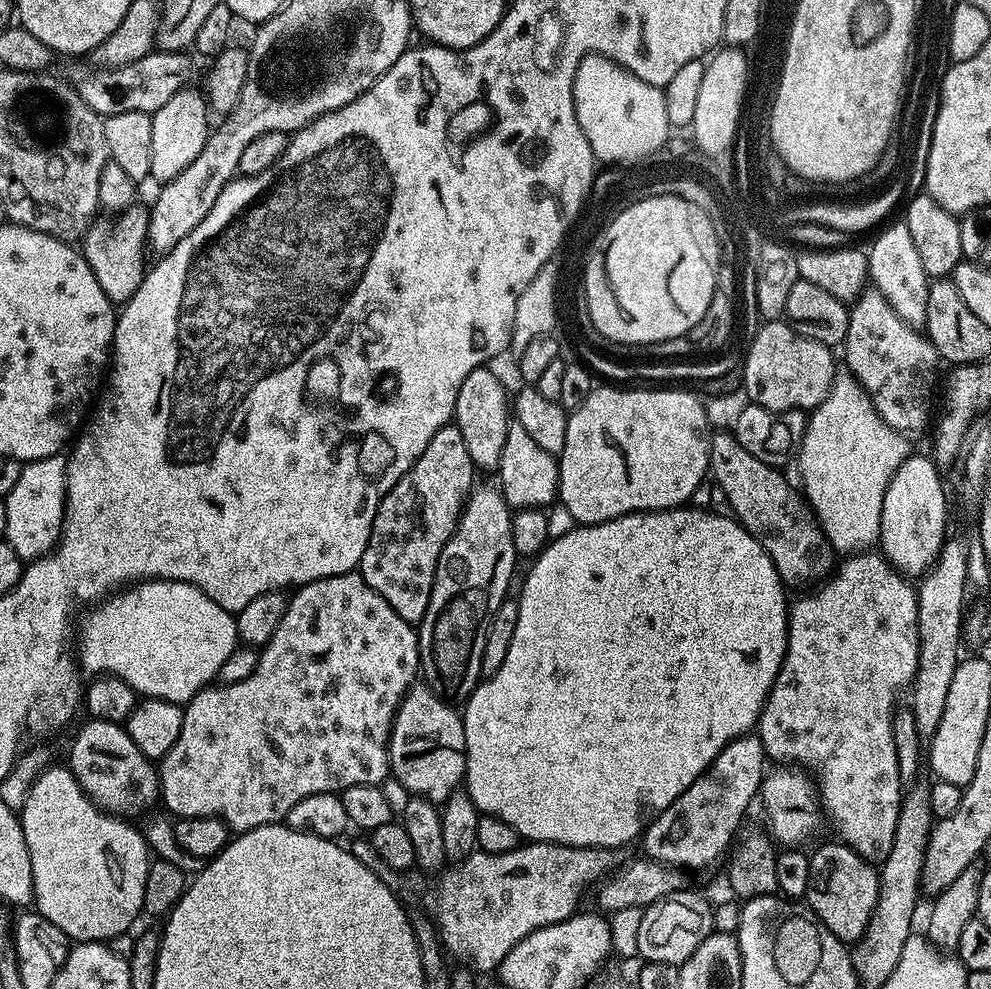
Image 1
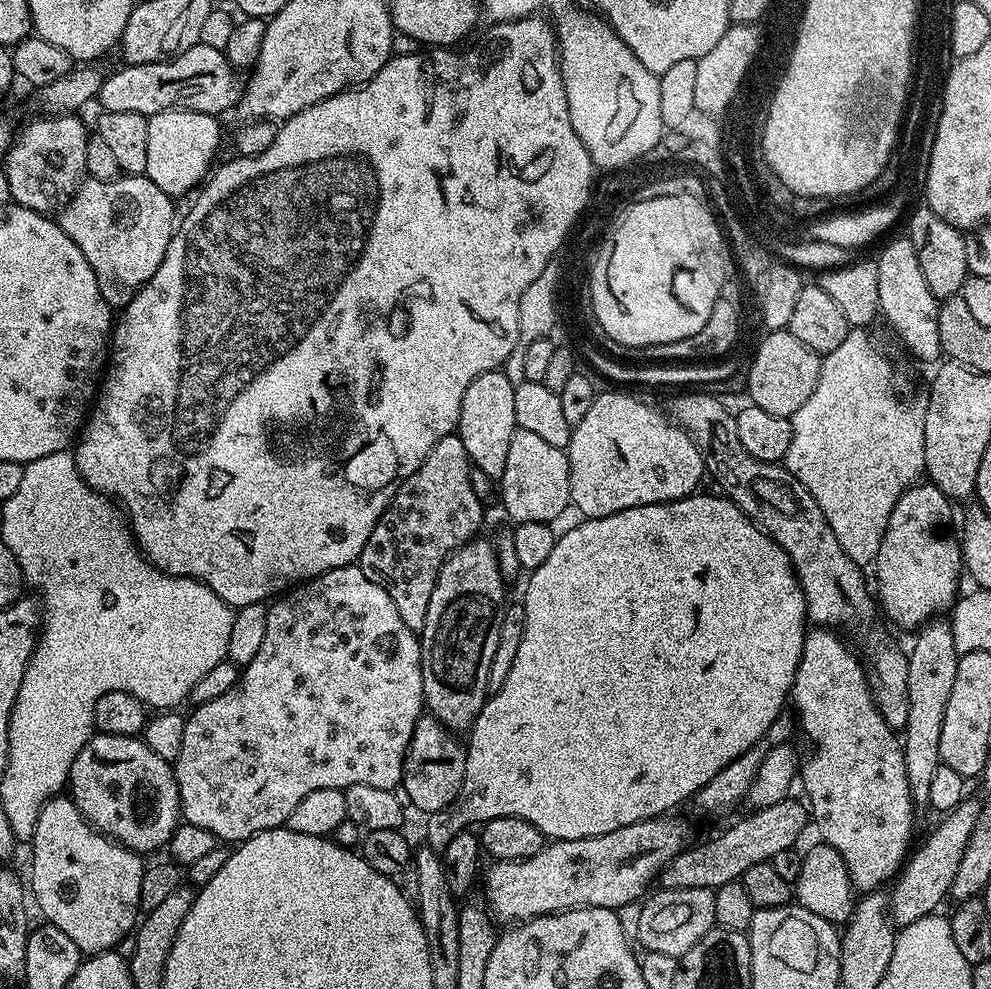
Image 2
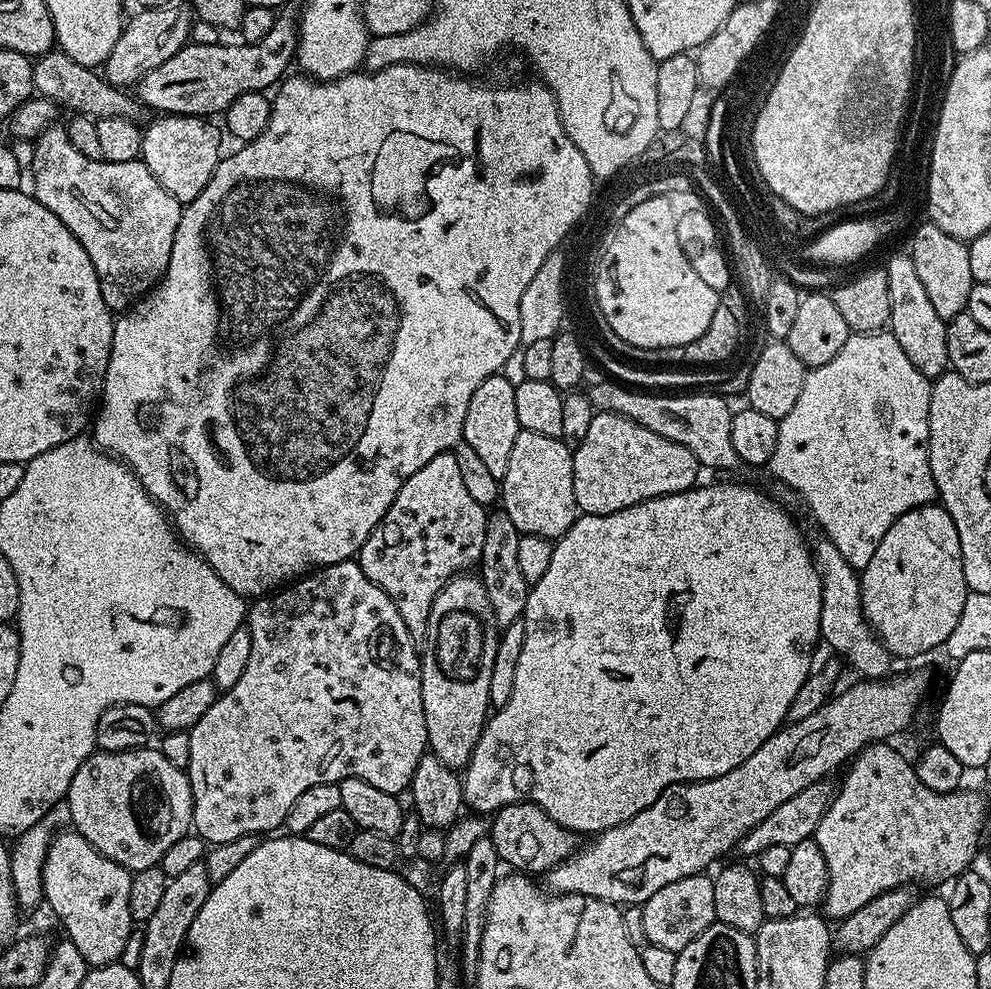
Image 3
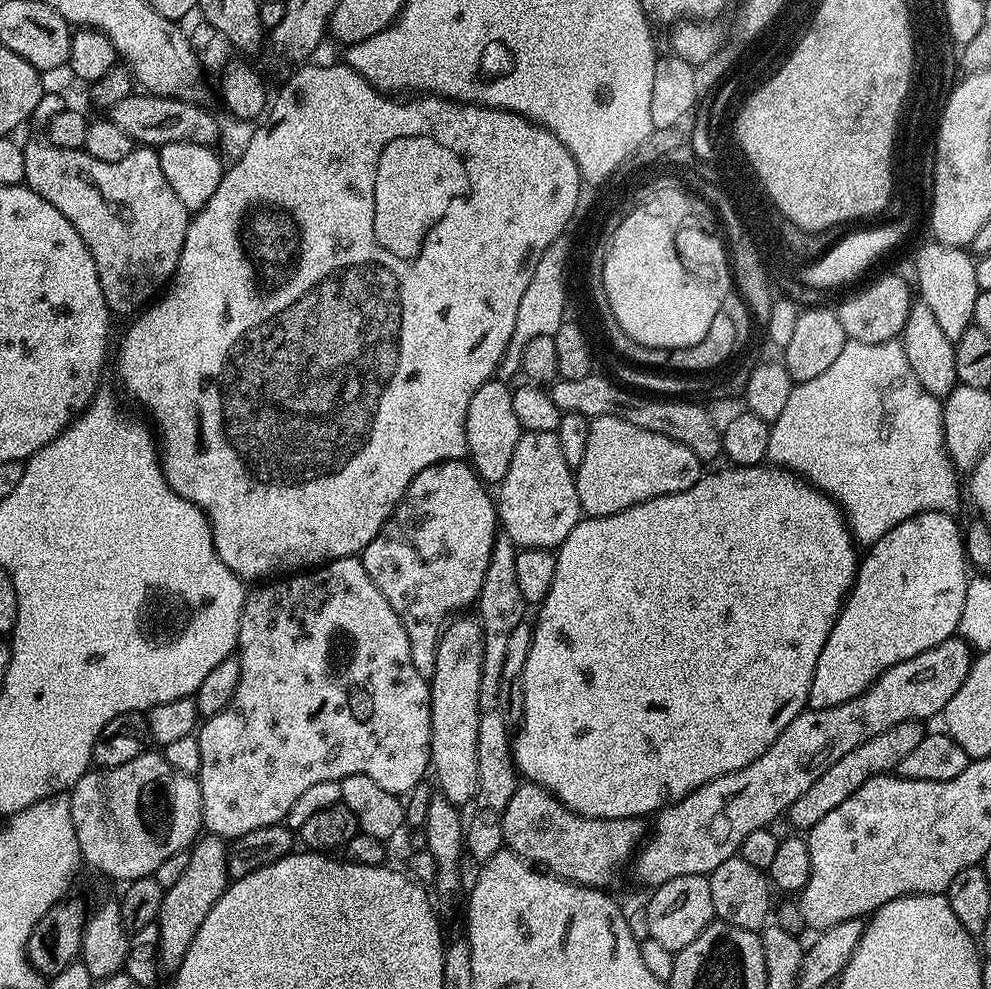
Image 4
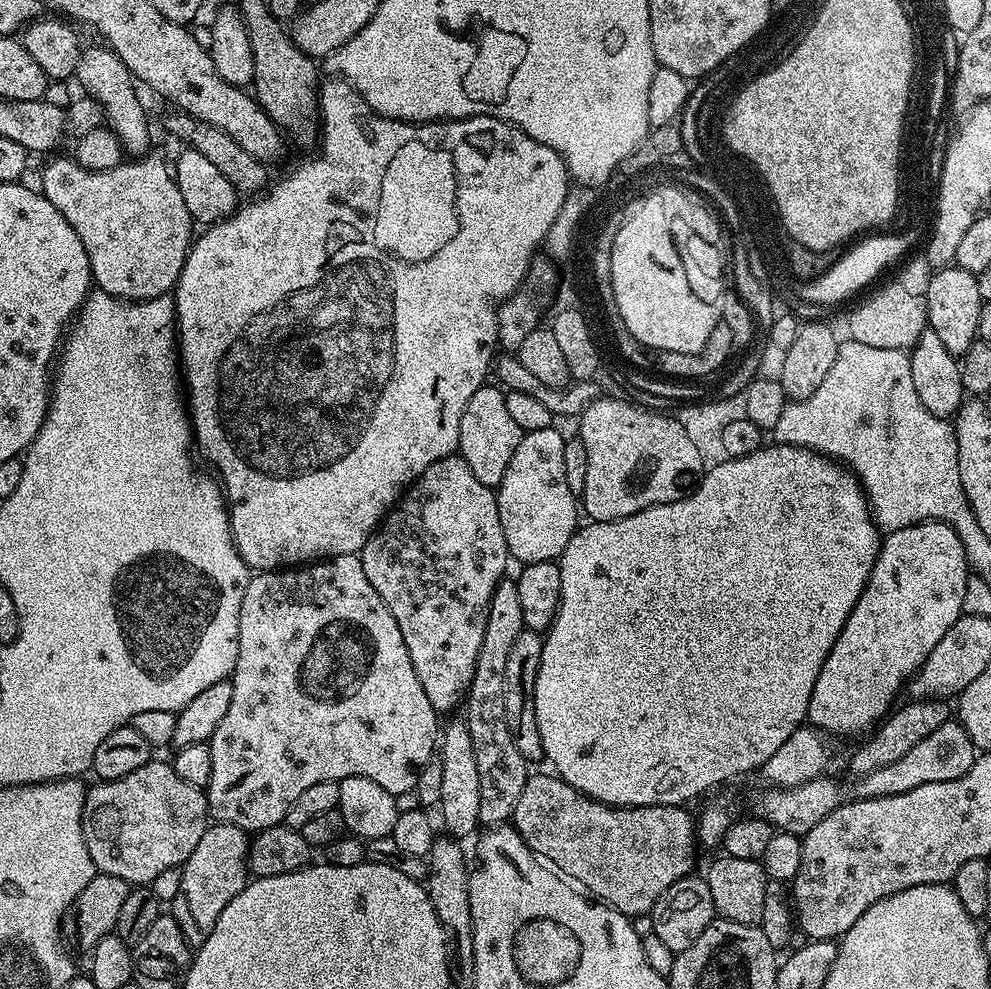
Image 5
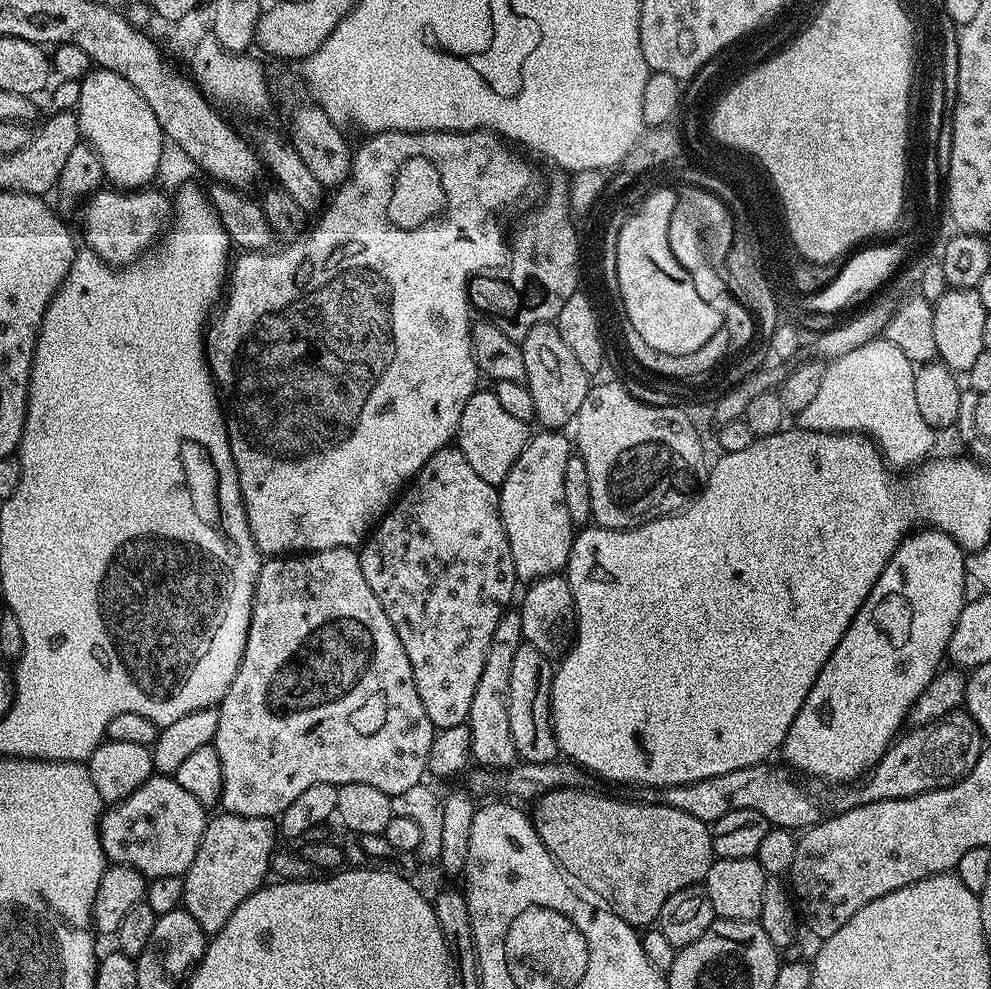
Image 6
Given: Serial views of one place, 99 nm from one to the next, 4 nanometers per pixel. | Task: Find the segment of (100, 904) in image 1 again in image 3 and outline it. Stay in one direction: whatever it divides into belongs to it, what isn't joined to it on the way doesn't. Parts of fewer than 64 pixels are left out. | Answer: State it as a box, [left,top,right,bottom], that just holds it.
[42,830,134,968]

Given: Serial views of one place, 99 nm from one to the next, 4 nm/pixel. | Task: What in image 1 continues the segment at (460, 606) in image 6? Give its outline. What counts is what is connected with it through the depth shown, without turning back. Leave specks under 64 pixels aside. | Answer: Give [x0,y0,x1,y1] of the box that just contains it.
[358,422,474,625]

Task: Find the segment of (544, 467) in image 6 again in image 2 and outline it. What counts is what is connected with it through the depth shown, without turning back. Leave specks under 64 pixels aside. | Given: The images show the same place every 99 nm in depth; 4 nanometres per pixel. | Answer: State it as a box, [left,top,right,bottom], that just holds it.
[498,430,572,522]

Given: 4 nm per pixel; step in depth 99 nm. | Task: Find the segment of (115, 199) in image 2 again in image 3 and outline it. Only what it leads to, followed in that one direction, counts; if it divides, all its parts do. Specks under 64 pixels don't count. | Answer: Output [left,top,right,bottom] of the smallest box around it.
[34,123,182,314]

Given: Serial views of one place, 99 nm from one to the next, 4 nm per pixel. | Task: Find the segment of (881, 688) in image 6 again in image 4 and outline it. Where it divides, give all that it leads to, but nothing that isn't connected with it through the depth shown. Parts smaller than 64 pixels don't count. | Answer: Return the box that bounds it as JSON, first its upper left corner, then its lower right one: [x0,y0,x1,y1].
[809,512,970,709]

